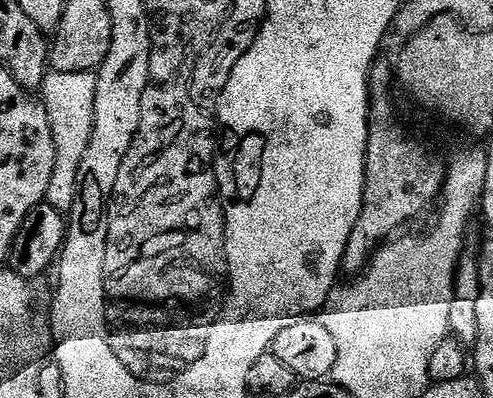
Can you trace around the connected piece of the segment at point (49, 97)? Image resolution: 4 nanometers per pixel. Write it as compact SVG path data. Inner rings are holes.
M51 69L43 79L41 102L47 109L55 142L53 177L49 180L47 194L55 208L64 213L70 212L71 206L77 201L77 173L81 169L81 157L85 157L85 149L89 149L89 141L93 137L97 97L95 76L96 72L93 71L61 73Z

